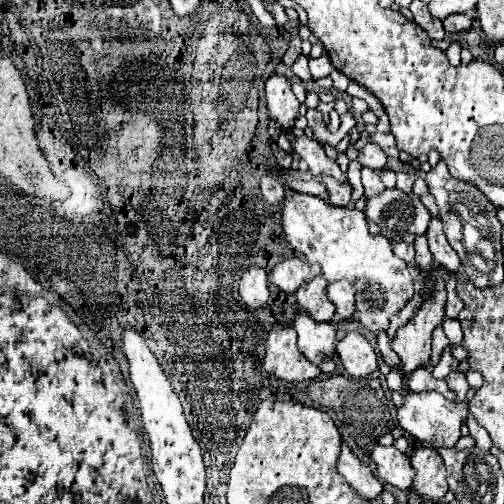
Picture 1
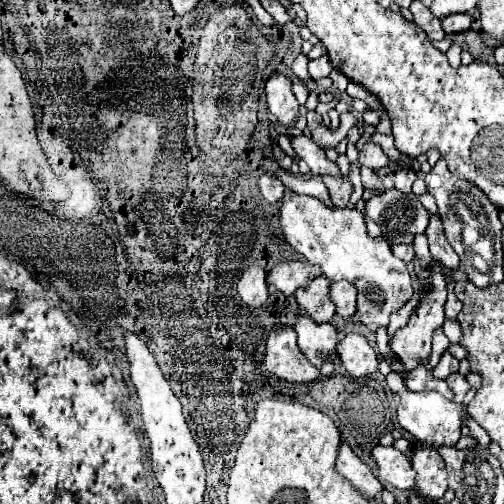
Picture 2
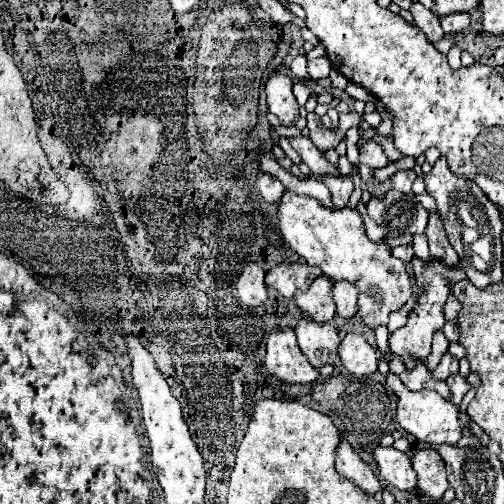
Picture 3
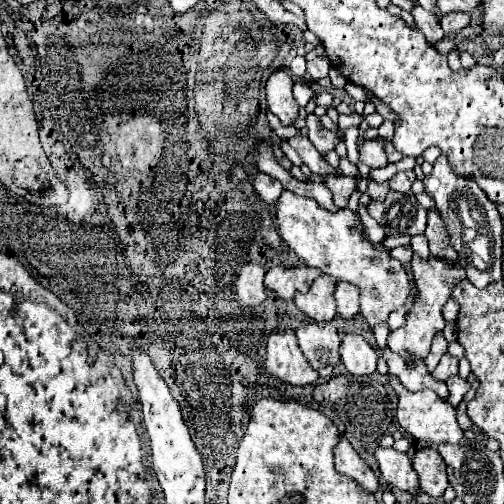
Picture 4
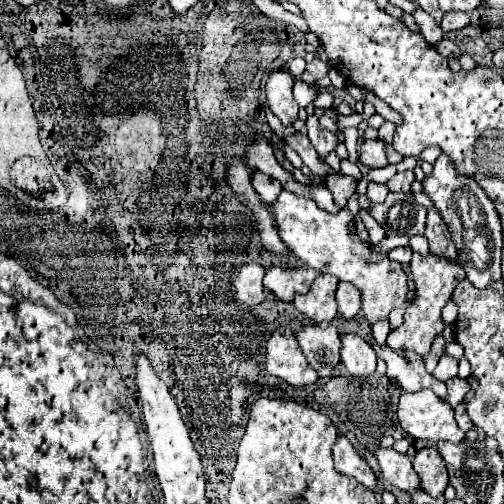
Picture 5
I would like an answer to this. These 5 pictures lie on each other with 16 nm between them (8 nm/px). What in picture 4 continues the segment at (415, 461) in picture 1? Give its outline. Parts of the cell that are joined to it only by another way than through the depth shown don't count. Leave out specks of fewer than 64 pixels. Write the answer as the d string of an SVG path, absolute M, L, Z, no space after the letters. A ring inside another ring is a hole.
M422 448L414 456L414 470L418 472L418 488L420 492L440 498L448 488L446 464L436 448Z

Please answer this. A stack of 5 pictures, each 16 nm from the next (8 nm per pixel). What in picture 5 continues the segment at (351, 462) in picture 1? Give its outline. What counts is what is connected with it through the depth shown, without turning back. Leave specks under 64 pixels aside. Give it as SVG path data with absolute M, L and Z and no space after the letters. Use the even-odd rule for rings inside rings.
M340 436L334 446L334 464L340 474L346 474L354 480L358 480L364 488L376 492L378 480L372 472L372 468L358 456L358 452L352 448L346 436Z

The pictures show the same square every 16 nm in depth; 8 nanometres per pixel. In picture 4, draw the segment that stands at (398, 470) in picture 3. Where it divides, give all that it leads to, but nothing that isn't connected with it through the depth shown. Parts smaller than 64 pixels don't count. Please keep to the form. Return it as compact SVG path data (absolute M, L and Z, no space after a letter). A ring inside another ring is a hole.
M378 446L374 452L374 458L380 468L380 478L398 488L398 490L416 490L418 488L418 476L412 468L412 462L406 454L394 450L394 448L382 448Z

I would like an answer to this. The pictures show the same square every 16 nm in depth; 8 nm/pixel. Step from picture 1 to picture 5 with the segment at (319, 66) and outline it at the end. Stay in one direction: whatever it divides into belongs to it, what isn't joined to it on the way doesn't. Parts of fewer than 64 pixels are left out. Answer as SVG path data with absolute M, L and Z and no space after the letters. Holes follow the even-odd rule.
M314 58L312 62L308 62L306 70L308 70L308 72L314 76L314 80L318 80L318 78L324 78L324 76L328 76L328 70L330 70L330 66L328 66L328 62L326 62L326 60Z

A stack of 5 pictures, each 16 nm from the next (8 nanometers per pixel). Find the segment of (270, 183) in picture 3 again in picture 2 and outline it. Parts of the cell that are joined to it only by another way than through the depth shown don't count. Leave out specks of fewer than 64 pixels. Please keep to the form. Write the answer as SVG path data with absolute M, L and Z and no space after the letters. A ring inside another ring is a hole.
M264 174L258 180L258 188L260 188L264 200L272 202L272 204L278 204L284 196L284 184L280 180L276 180L274 176L270 176L270 174Z

